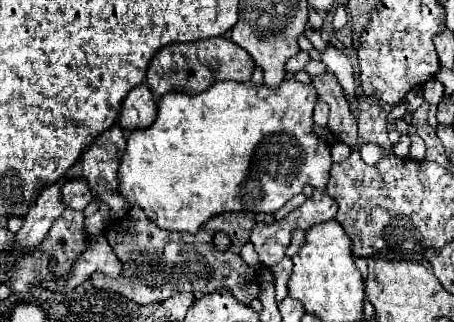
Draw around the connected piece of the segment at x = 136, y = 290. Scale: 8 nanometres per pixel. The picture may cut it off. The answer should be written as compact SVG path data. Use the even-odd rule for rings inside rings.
M133 206L121 220L107 226L107 242L113 252L117 252L119 262L123 264L121 276L111 278L103 272L91 274L91 284L99 290L117 292L135 304L153 304L163 302L179 292L193 294L211 294L219 288L231 290L237 302L249 306L259 294L257 272L251 266L245 266L241 258L241 246L249 240L251 226L255 224L255 216L251 212L225 212L209 220L197 234L189 232L165 232L157 228L145 214L139 214L139 208ZM215 232L227 232L233 236L231 252L217 252L213 246Z

